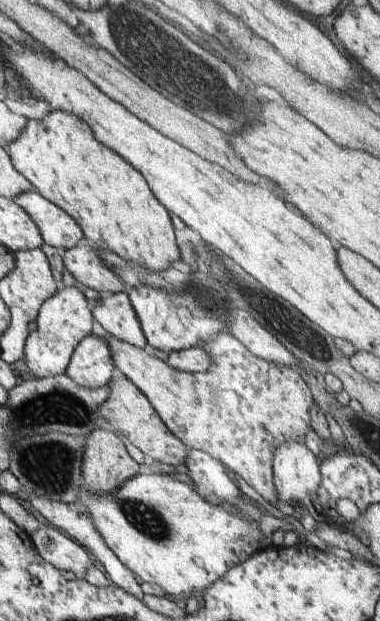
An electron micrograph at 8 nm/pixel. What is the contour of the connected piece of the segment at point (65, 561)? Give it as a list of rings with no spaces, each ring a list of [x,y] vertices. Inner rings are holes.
[[[43,525],[31,533],[31,547],[39,557],[57,570],[69,570],[77,579],[84,579],[93,565],[87,551],[71,537],[57,529]]]

